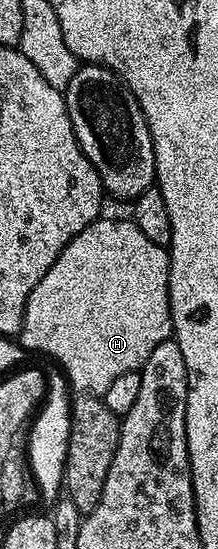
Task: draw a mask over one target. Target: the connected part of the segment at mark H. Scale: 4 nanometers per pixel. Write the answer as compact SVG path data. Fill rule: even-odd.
M131 218L95 219L70 241L70 245L66 245L66 249L62 249L62 253L58 253L46 277L34 285L26 301L18 342L25 352L41 351L57 359L59 370L64 372L73 392L103 397L122 373L139 371L146 357L154 353L154 348L172 338L169 281L168 247L154 245Z

